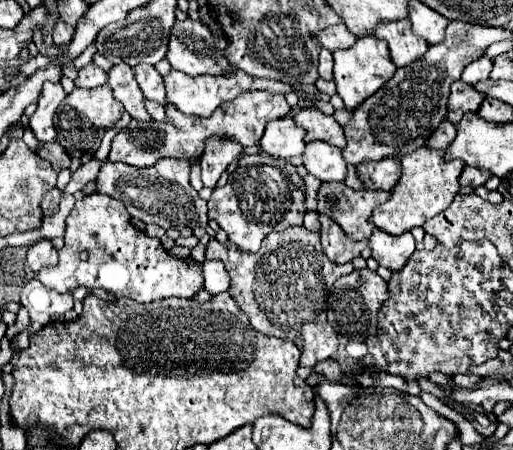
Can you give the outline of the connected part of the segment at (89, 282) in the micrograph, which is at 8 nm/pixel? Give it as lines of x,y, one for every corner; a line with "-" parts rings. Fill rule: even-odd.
90,194
84,196
80,202
76,202
74,210
66,218
66,236
64,236
64,248
58,251
59,262
54,268
42,268
34,274
36,280
40,280
46,288
52,288
56,292
72,292
78,286
88,288
104,288
116,296
126,296
136,302
152,302
158,298
168,296
180,296
180,298
194,298
196,290
202,288
202,276
196,266
184,266
180,258
168,256
168,252
162,248
158,238
150,238
144,232
136,230
130,224
130,214
124,208
124,204
108,194
-
88,250
88,258
82,260
80,252

